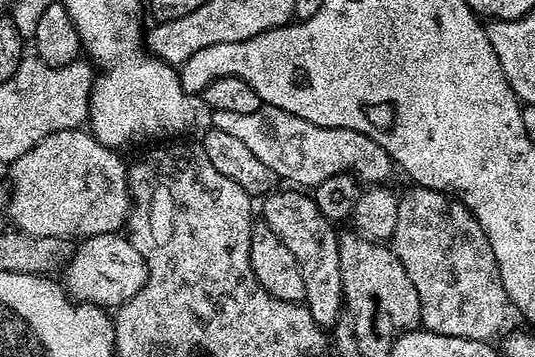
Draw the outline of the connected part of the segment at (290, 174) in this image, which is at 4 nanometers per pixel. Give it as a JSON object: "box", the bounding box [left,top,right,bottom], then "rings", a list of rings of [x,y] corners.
{"box":[213,105,396,187],"rings":[[[263,105],[252,115],[233,114],[232,111],[213,111],[213,128],[220,131],[228,131],[235,139],[240,139],[264,167],[268,167],[274,172],[275,178],[284,180],[294,187],[313,187],[324,183],[324,179],[332,179],[332,175],[337,173],[350,173],[357,177],[359,182],[370,187],[378,187],[390,177],[390,172],[395,172],[396,166],[390,160],[390,156],[368,136],[367,133],[352,131],[351,129],[336,129],[334,127],[316,127],[316,123],[308,123],[308,119],[300,119],[300,115],[292,115],[288,111],[280,111],[271,105]]]}

